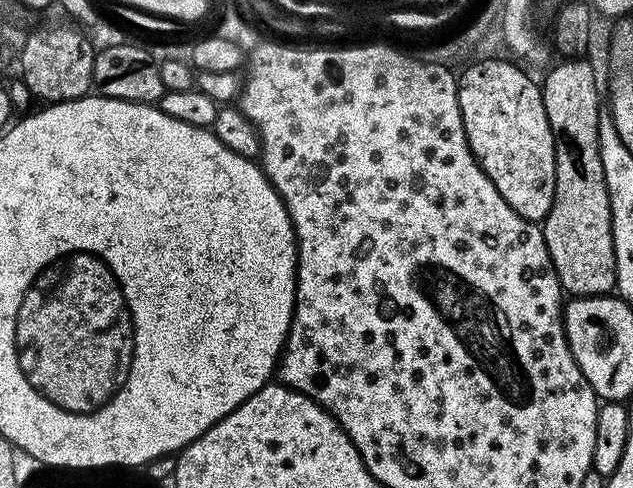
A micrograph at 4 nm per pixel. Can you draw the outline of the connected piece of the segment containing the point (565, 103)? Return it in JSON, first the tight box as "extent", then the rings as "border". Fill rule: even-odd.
{"extent":[542,59,616,296],"border":[[[560,59],[556,66],[542,77],[543,106],[555,139],[554,203],[547,219],[542,222],[546,247],[554,263],[560,288],[569,296],[607,296],[616,286],[616,256],[612,235],[610,199],[602,171],[602,155],[598,151],[600,134],[600,89],[596,86],[596,73],[587,59]]]}

